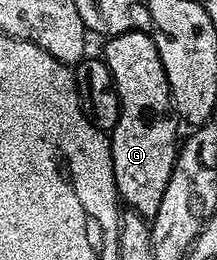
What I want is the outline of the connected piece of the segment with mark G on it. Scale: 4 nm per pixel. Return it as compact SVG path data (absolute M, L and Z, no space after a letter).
M141 31L109 37L102 57L114 76L120 101L118 124L110 131L116 192L127 209L151 220L162 205L162 195L166 184L170 184L170 172L174 172L178 153L178 118L173 111L171 86L154 40Z

